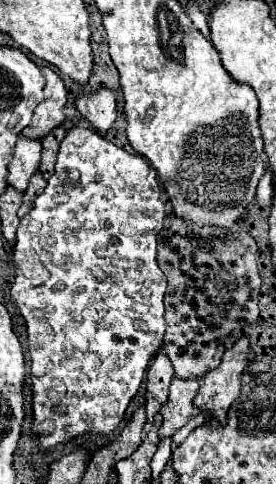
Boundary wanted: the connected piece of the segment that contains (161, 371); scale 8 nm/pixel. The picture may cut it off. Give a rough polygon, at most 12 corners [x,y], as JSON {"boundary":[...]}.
{"boundary":[[164,348],[146,374],[146,418],[166,402],[174,378]]}

